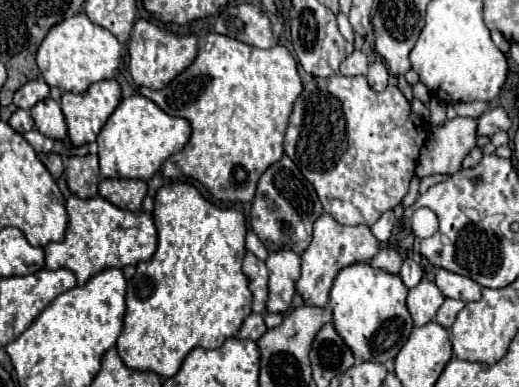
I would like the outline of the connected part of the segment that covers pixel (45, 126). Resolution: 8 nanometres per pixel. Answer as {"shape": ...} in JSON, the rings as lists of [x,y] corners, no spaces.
{"shape":[[[52,97],[34,105],[34,109],[30,109],[30,115],[32,115],[32,119],[36,119],[36,129],[42,135],[46,135],[50,139],[66,139],[68,137],[64,113]]]}

